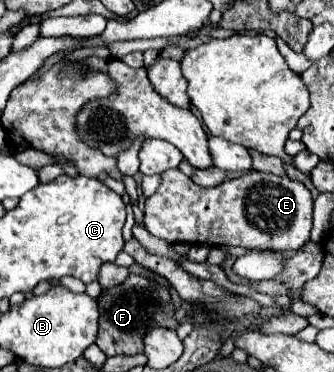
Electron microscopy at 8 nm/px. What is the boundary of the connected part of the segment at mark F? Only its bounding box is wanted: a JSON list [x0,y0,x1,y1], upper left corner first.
[97,274,179,356]

